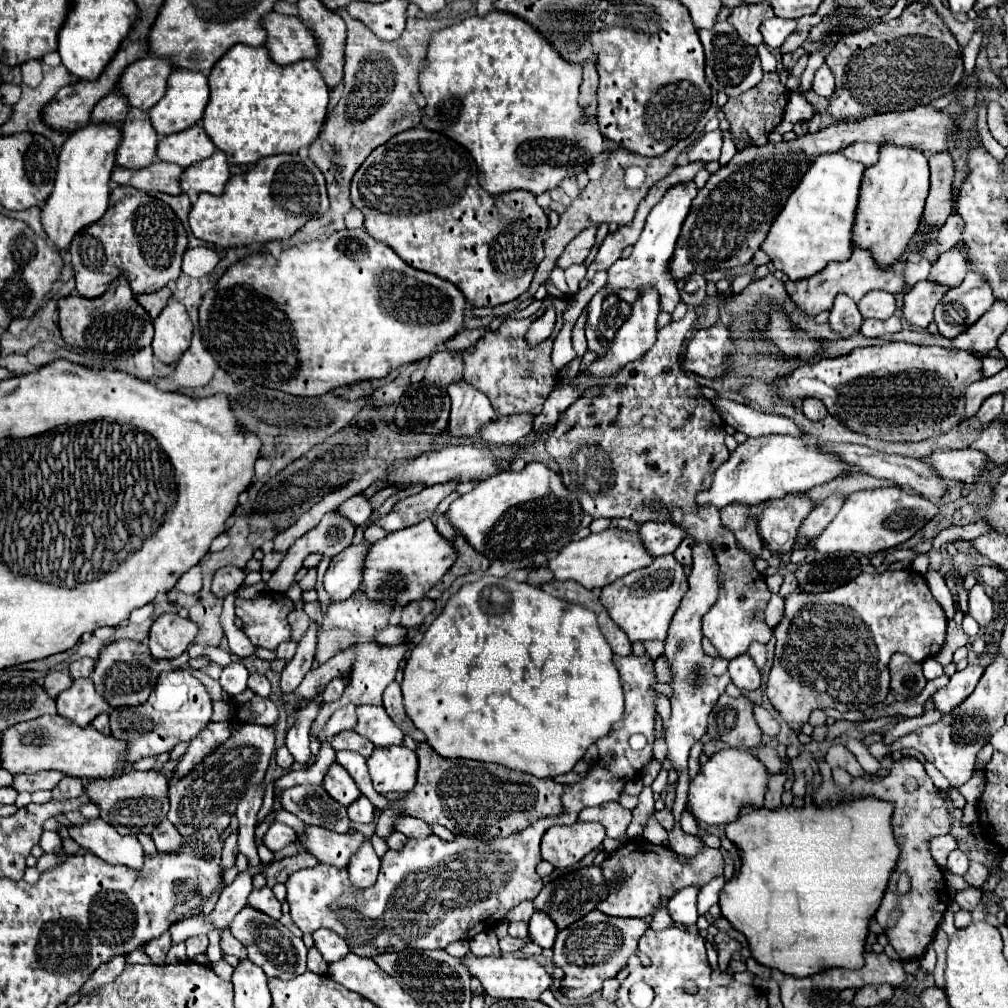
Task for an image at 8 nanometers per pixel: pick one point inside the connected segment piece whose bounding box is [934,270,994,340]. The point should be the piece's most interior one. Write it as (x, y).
(961, 307)

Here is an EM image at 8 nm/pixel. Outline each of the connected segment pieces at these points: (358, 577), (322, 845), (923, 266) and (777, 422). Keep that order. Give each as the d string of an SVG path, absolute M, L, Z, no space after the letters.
M362 540L360 544L350 546L332 558L330 568L324 576L324 588L332 596L334 602L346 600L346 596L352 596L354 592L358 592L360 582L362 582L364 558L370 546L372 542Z
M304 826L304 838L296 838L296 842L318 862L326 862L338 868L348 866L348 860L352 858L352 852L360 848L364 840L364 834L338 834L332 830L326 830L322 826Z
M912 252L908 256L910 260L906 260L906 272L904 272L904 280L908 284L908 288L912 288L918 280L926 280L928 272L930 272L930 264L926 258L922 258L918 252Z
M716 398L712 400L716 412L720 412L722 420L736 428L738 432L744 432L750 438L760 438L760 436L770 436L770 434L788 434L788 436L802 436L800 428L784 416L778 414L766 414L760 412L752 406L738 404L726 398Z

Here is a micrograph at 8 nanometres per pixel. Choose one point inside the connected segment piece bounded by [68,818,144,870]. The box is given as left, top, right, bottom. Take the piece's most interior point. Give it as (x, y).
(102, 839)

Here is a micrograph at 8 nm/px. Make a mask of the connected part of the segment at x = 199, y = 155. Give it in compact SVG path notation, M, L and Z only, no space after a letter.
M194 124L188 130L160 138L156 156L162 162L172 162L178 164L180 168L188 168L194 162L210 158L214 152L216 148L208 134L204 132L204 128L200 124Z

